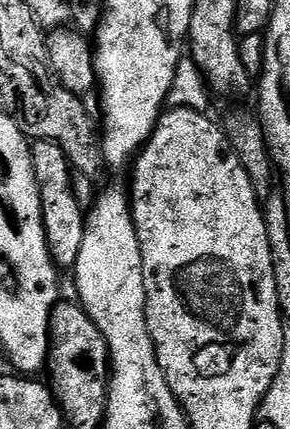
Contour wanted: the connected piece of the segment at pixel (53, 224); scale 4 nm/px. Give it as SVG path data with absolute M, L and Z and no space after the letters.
M55 140L32 141L33 169L35 182L39 186L39 202L43 230L47 238L47 246L54 264L61 270L72 270L79 262L79 249L83 246L86 213L81 212L81 204L77 201L77 192L73 189L75 173L69 167L67 154L58 146Z

